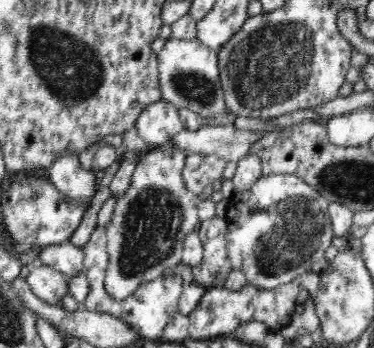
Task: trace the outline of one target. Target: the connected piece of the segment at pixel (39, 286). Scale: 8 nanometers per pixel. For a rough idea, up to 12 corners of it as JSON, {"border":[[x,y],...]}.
{"border":[[31,266],[25,279],[34,295],[58,304],[69,278],[52,266]]}

